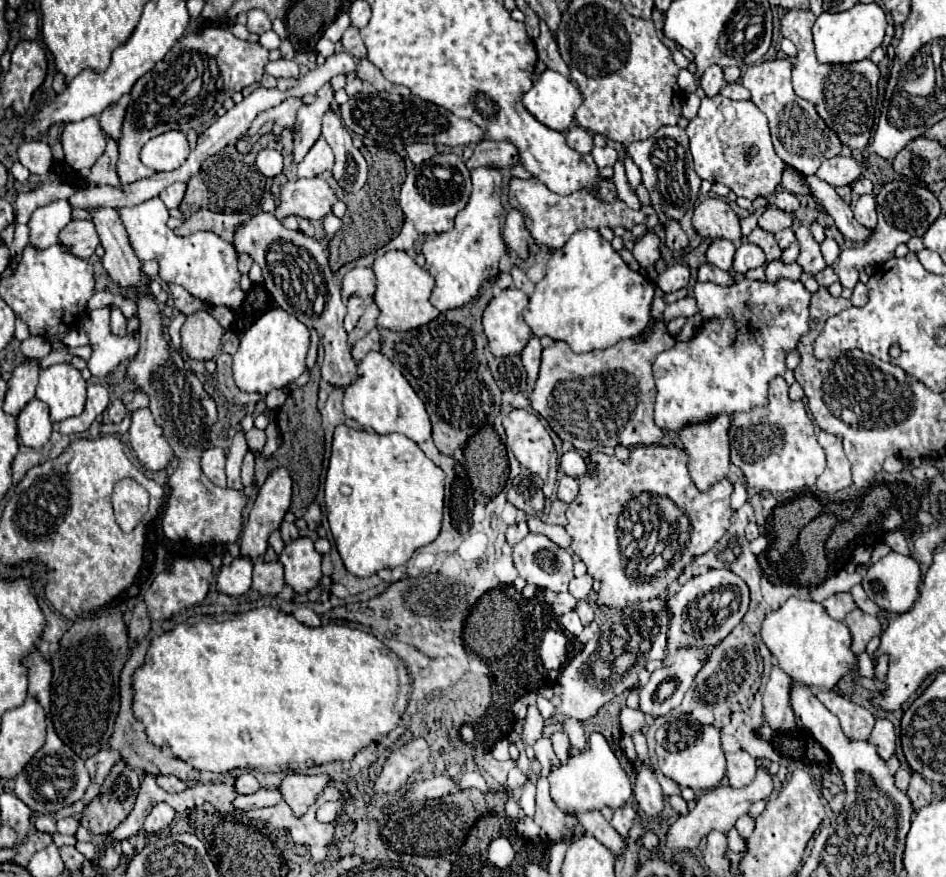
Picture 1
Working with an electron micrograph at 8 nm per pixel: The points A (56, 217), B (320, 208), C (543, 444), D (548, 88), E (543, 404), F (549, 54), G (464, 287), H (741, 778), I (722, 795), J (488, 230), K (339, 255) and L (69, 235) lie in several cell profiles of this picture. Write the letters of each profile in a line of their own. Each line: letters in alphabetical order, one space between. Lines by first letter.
A
B
C
D
E
F
G J
H
I
K
L

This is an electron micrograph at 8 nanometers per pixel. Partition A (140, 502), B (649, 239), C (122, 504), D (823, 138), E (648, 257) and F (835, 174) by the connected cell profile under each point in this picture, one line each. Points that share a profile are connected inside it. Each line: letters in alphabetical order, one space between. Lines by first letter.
A C
B E
D
F

